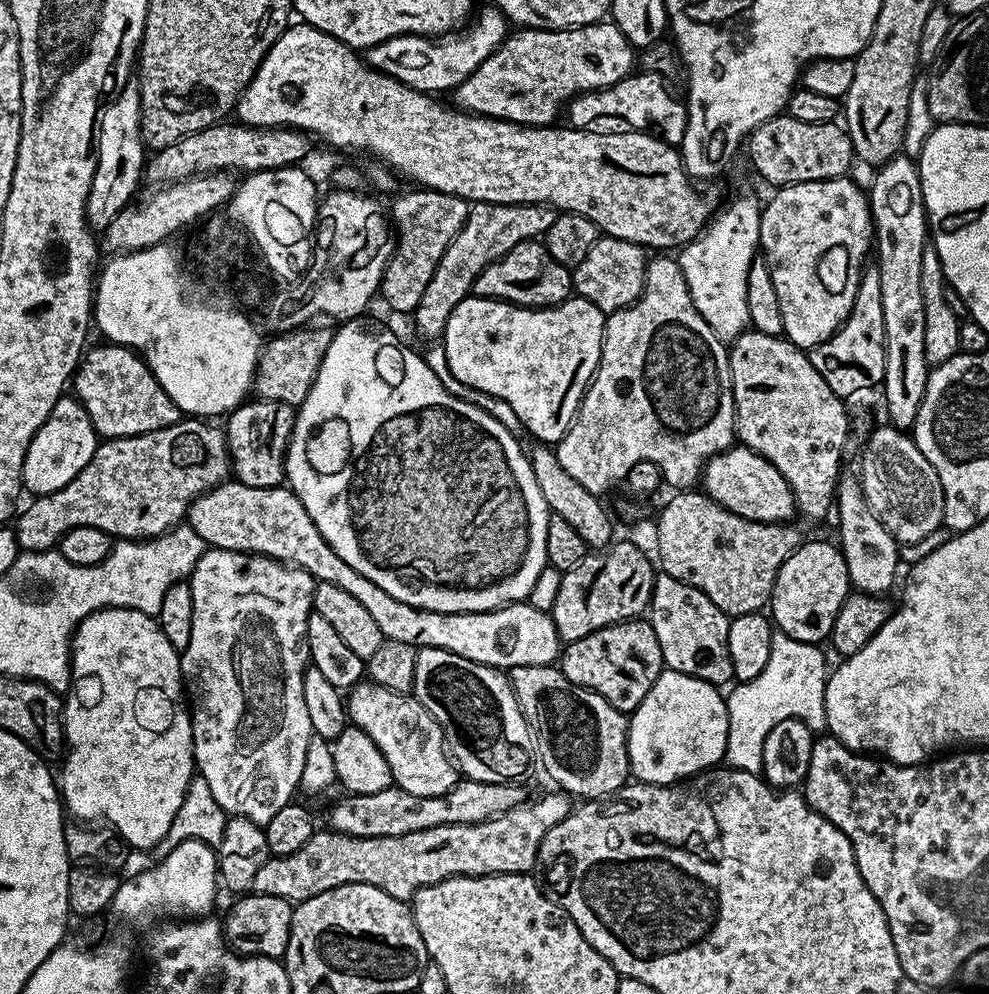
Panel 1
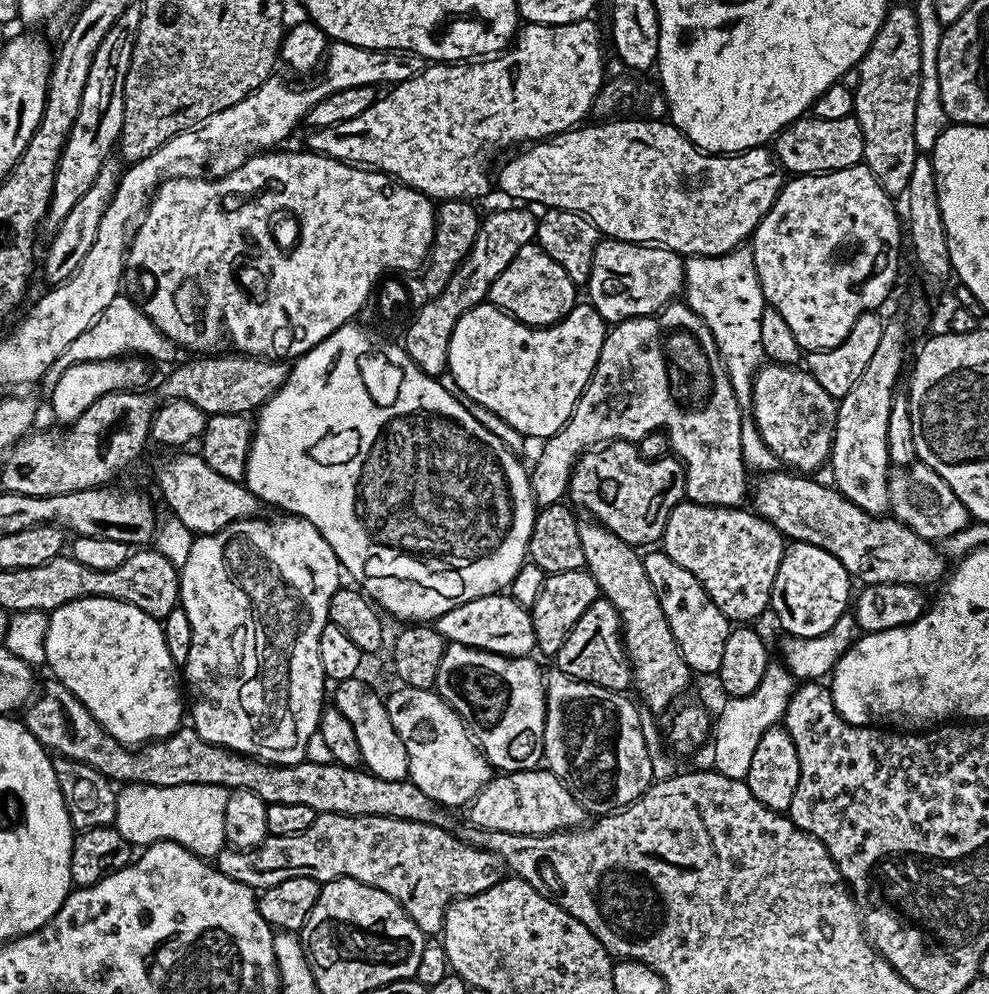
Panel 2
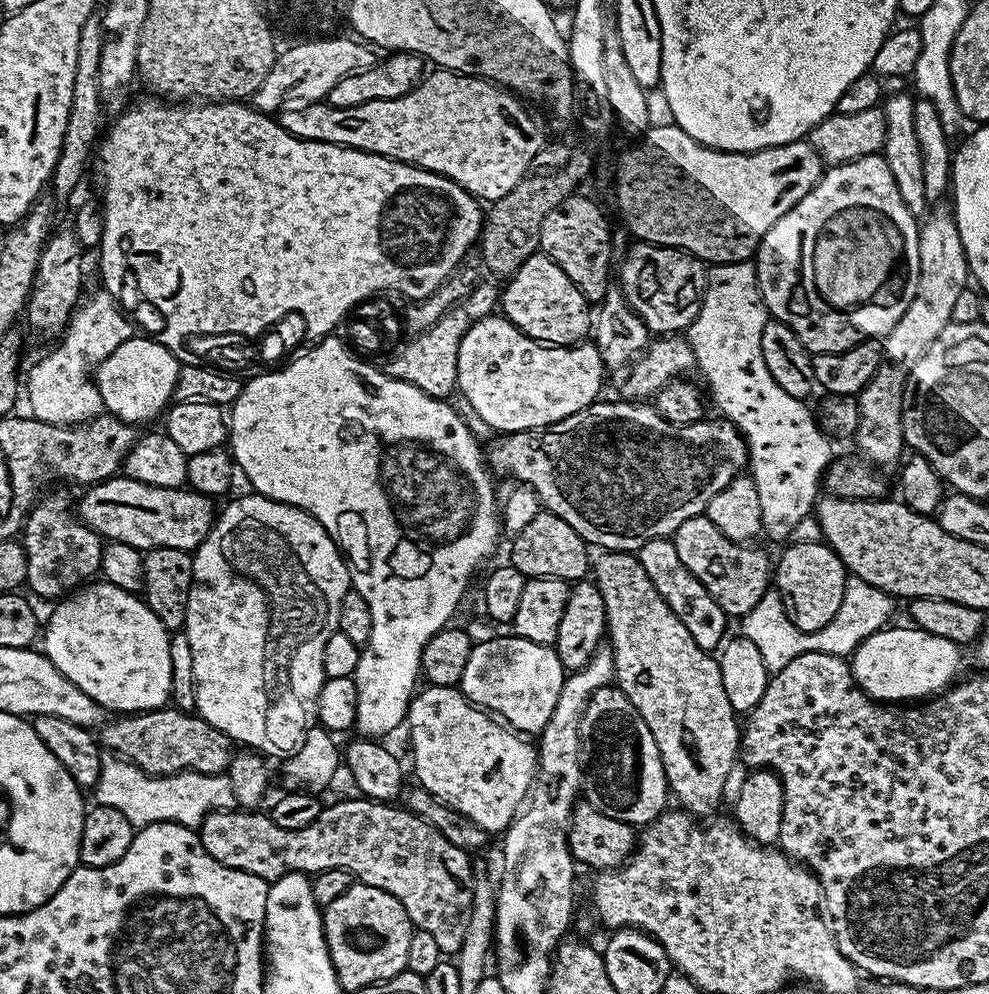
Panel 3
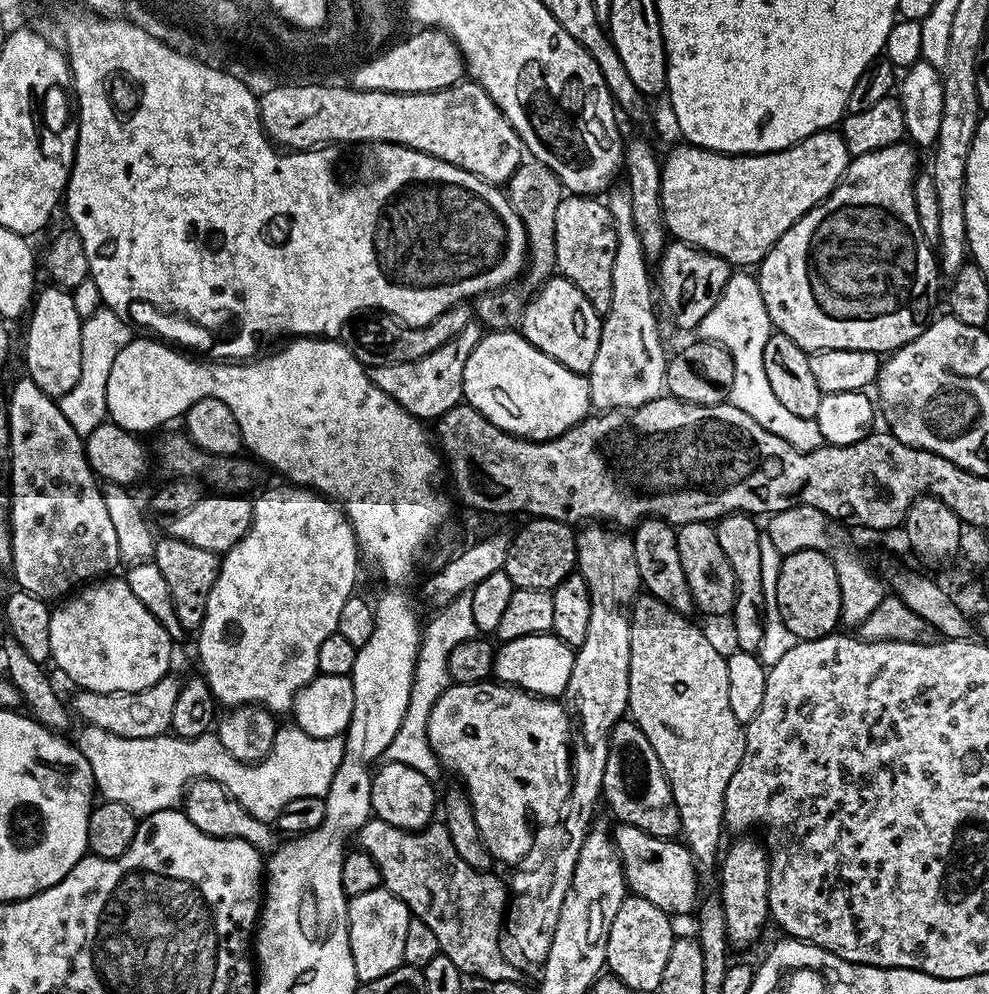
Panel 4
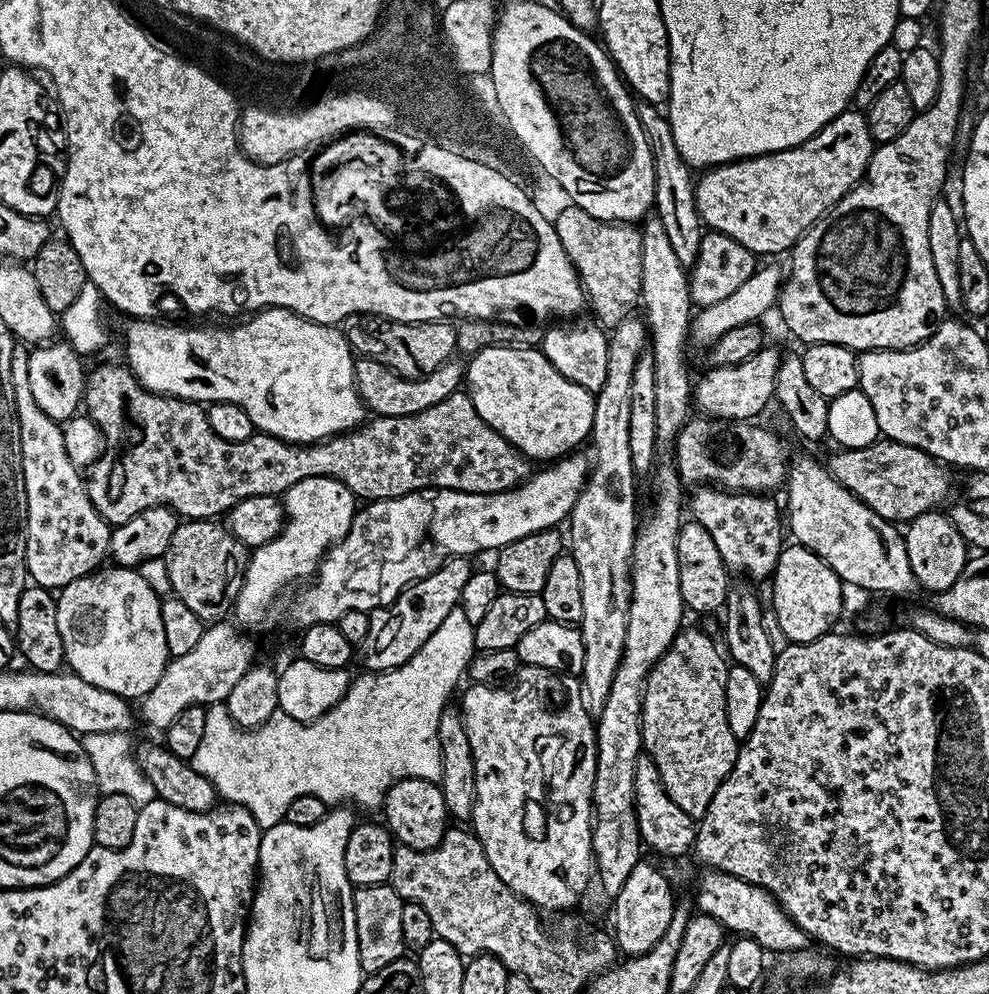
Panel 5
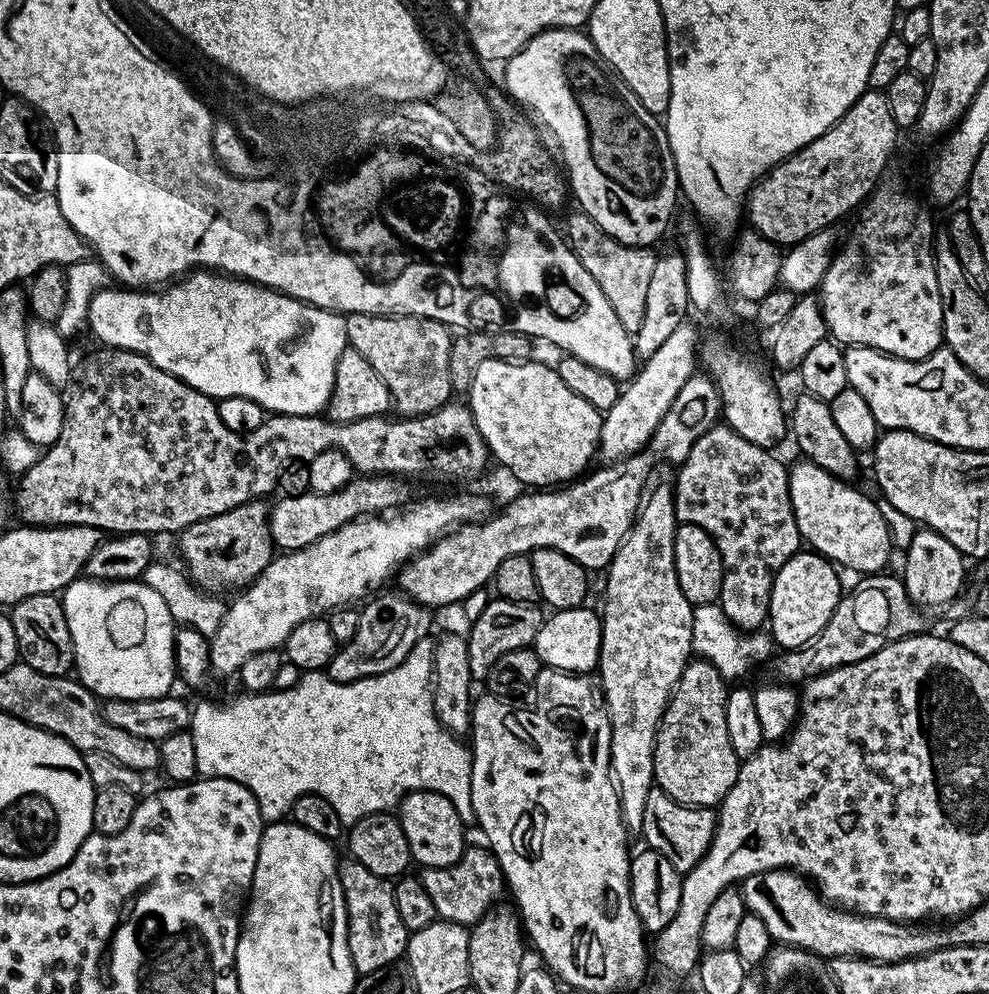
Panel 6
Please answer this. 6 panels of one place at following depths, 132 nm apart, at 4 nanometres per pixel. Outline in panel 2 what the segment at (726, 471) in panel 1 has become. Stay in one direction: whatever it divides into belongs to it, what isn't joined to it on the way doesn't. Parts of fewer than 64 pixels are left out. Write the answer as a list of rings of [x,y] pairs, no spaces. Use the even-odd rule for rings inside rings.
[[[773,470],[767,474],[761,475],[760,480],[755,481],[754,496],[756,492],[756,508],[755,515],[760,516],[763,520],[768,520],[779,530],[789,541],[809,544],[810,546],[818,546],[822,550],[826,550],[826,554],[834,554],[834,558],[838,558],[838,562],[842,562],[842,566],[847,570],[849,577],[853,581],[861,580],[861,585],[870,584],[915,584],[917,586],[929,586],[928,584],[939,585],[945,579],[946,567],[944,568],[944,556],[940,552],[936,552],[937,545],[930,540],[923,540],[918,534],[914,534],[914,530],[907,528],[901,520],[889,518],[887,515],[872,516],[868,512],[862,511],[858,506],[854,506],[854,502],[850,502],[842,493],[836,491],[835,487],[820,484],[816,479],[809,478],[804,474],[795,474],[793,471]]]

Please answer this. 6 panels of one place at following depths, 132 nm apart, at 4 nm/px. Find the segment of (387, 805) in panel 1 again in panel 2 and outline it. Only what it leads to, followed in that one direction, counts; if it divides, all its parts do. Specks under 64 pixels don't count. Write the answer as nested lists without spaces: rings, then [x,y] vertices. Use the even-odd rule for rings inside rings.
[[[536,768],[493,775],[487,786],[467,805],[466,812],[467,823],[475,828],[519,836],[548,836],[552,832],[575,830],[586,820],[584,807],[574,794],[570,794],[567,786],[552,772]]]

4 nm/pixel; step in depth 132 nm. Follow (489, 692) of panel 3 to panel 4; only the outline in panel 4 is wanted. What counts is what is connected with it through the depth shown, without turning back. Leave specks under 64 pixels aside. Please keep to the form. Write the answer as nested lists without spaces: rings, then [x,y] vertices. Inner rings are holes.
[[[547,632],[505,640],[496,648],[496,660],[492,663],[492,670],[495,679],[501,684],[523,688],[533,696],[560,698],[570,682],[570,670],[574,670],[574,649]]]

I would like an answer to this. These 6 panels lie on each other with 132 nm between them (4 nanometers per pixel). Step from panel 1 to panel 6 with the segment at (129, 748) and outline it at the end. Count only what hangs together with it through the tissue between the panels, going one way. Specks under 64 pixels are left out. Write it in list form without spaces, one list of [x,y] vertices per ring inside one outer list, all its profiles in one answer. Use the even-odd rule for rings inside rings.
[[[77,578],[64,589],[62,593],[62,603],[66,614],[66,626],[70,626],[70,638],[74,642],[74,654],[76,662],[74,665],[75,675],[81,684],[84,684],[91,692],[96,693],[97,697],[104,700],[153,700],[159,696],[169,695],[173,691],[172,679],[177,679],[176,670],[176,630],[170,610],[150,586],[146,586],[140,580],[93,580],[91,578]]]

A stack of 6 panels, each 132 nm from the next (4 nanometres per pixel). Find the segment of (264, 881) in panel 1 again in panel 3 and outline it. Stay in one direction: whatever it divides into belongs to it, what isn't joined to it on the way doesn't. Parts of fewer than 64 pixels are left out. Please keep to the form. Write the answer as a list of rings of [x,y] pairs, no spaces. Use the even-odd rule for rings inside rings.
[[[355,798],[356,800],[340,800],[337,804],[321,807],[318,818],[314,818],[314,822],[310,822],[310,826],[302,826],[302,830],[282,830],[282,826],[278,826],[272,820],[271,815],[265,814],[260,810],[217,810],[208,813],[204,821],[201,822],[198,829],[200,833],[200,841],[202,846],[206,846],[206,854],[210,854],[210,858],[218,858],[218,862],[222,862],[222,866],[233,868],[234,870],[246,870],[246,874],[258,874],[258,878],[269,882],[282,878],[291,872],[302,872],[305,874],[319,874],[326,870],[346,870],[352,873],[353,877],[361,884],[369,884],[378,890],[386,890],[386,894],[394,894],[394,898],[398,898],[398,902],[402,902],[402,906],[406,910],[408,917],[412,919],[416,928],[426,930],[426,934],[431,934],[438,941],[438,950],[441,954],[455,954],[459,952],[462,946],[462,938],[466,938],[466,926],[470,918],[470,910],[472,909],[472,860],[469,853],[463,848],[454,846],[454,842],[450,842],[450,838],[446,838],[434,826],[430,826],[430,822],[426,822],[421,816],[416,816],[413,812],[409,812],[407,807],[397,805],[392,802],[381,802],[379,800],[370,800],[367,798]]]

